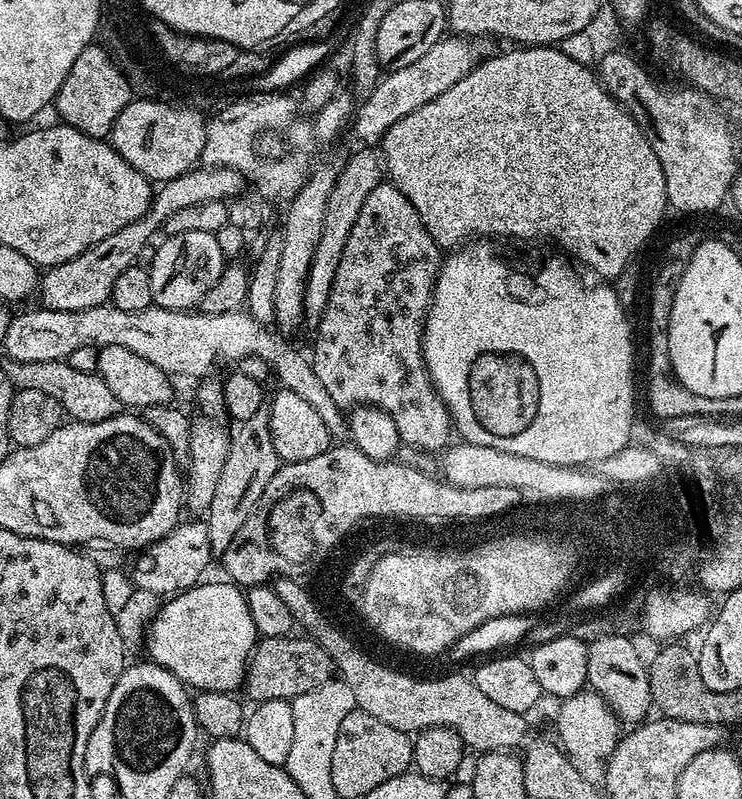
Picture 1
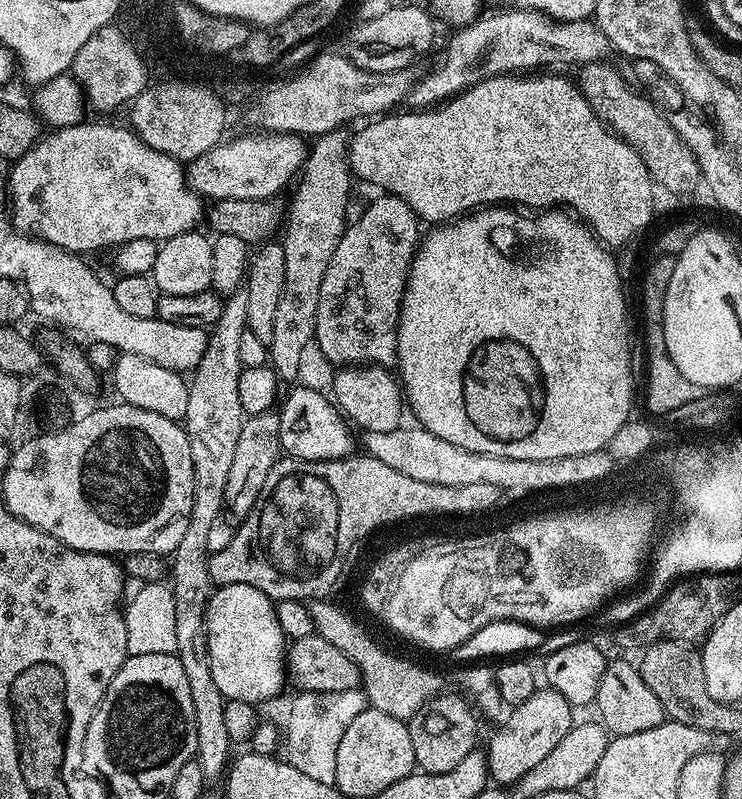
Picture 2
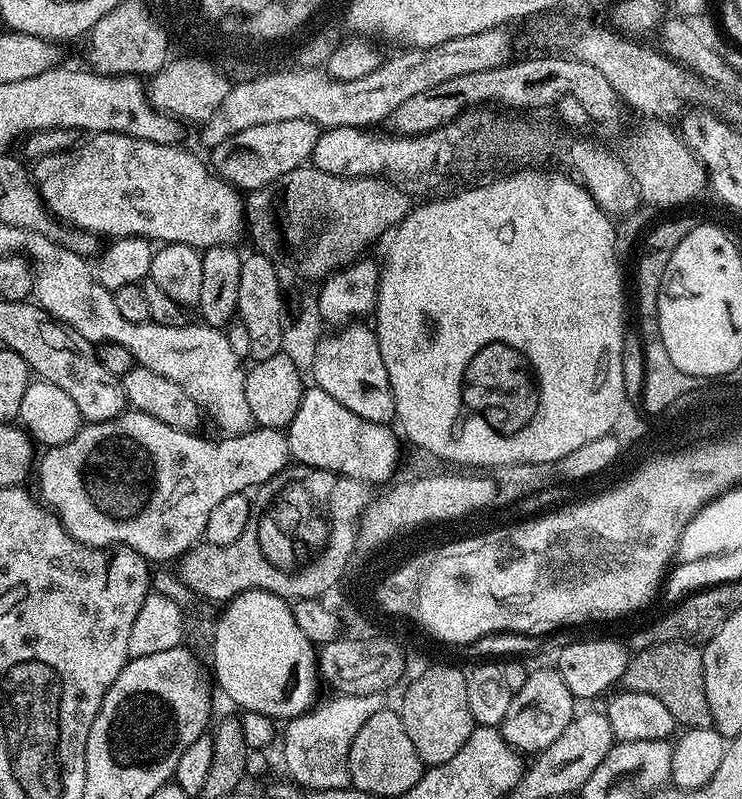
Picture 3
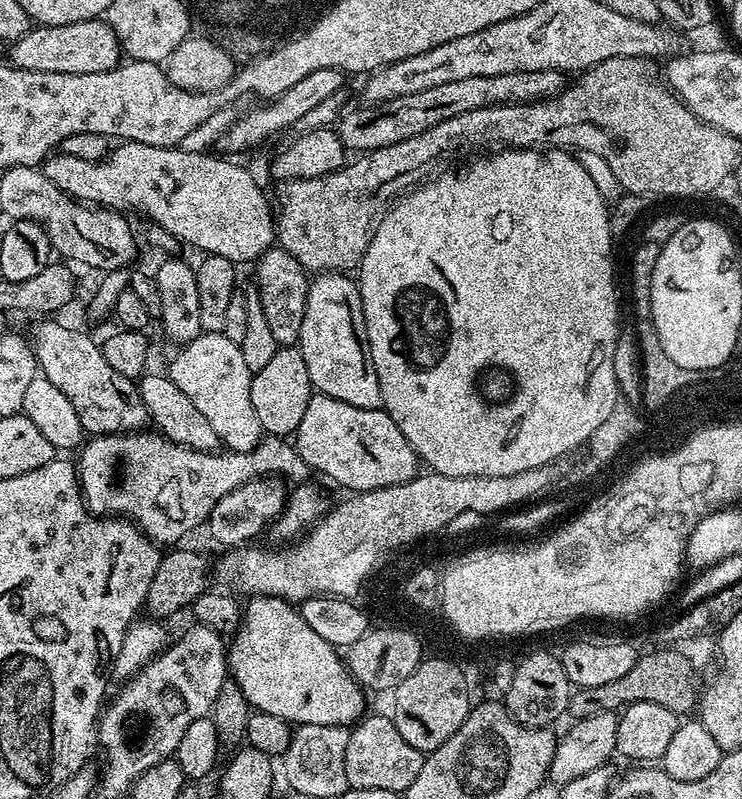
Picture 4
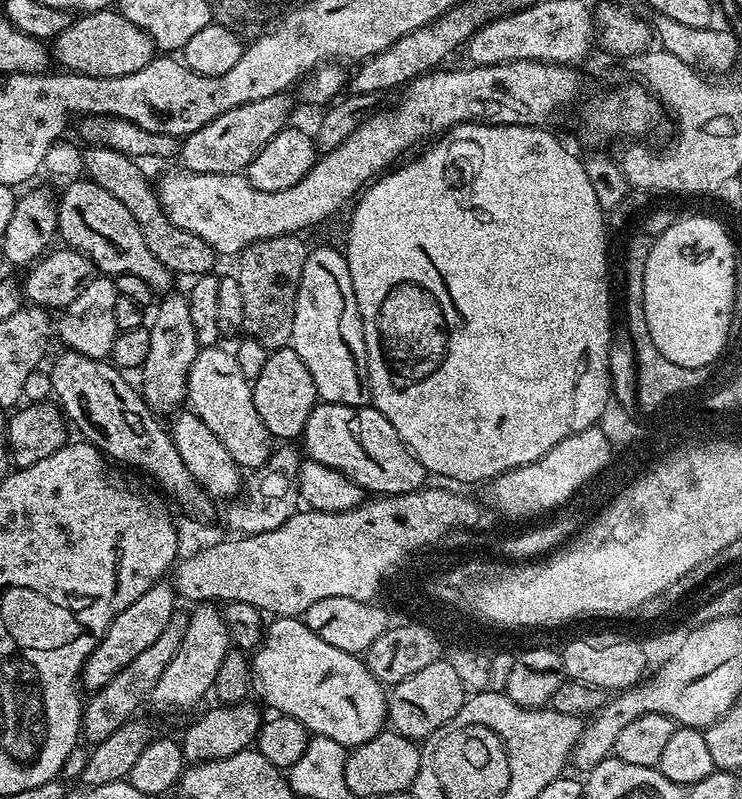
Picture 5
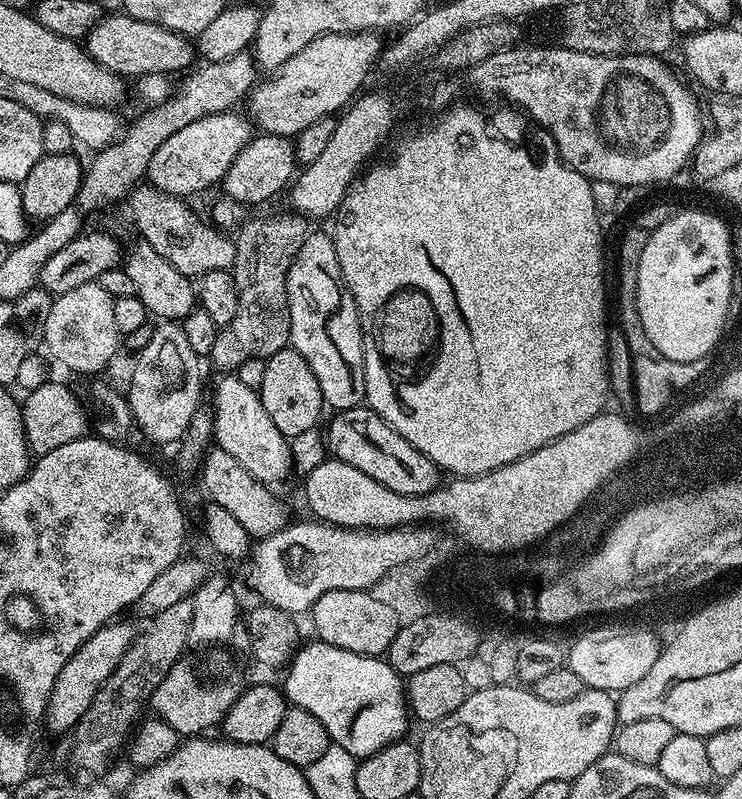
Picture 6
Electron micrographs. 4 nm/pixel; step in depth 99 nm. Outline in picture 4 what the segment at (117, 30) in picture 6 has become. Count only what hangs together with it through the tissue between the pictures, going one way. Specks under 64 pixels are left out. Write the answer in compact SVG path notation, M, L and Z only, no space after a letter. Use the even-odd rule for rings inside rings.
M104 18L69 24L33 26L26 35L19 36L11 48L11 67L58 74L102 74L115 68L122 60L120 37Z

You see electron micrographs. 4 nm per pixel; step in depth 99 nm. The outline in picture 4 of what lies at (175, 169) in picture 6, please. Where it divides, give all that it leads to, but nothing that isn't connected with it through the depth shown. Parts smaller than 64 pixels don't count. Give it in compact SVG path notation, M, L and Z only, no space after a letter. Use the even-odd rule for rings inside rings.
M327 68L326 70L314 70L314 74L306 74L302 82L294 82L290 90L283 92L281 96L275 97L265 108L256 108L253 112L248 112L245 116L237 115L233 123L222 134L218 143L221 153L244 152L247 148L256 148L263 140L268 140L271 136L276 136L279 132L284 132L287 128L296 128L304 114L313 110L318 102L323 102L330 94L334 94L339 88L345 87L345 73L338 68Z

